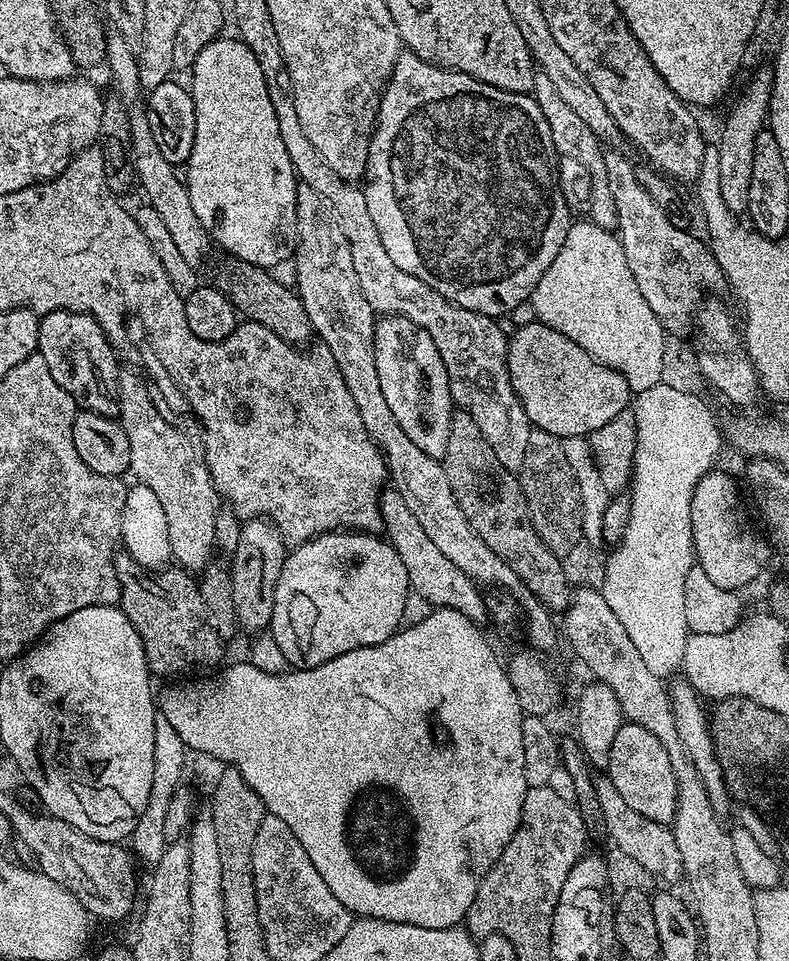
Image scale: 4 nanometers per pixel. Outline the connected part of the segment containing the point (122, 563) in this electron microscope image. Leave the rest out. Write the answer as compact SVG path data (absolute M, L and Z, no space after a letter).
M123 550L115 553L114 563L120 583L118 606L138 630L149 673L156 675L157 672L160 676L180 678L185 674L195 673L192 672L195 668L221 663L220 635L210 626L199 583L187 571L151 572L138 562L134 562L134 558L130 558L130 554Z

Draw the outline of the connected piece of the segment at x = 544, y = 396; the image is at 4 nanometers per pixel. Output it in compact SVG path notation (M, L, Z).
M539 322L517 327L508 342L510 382L533 428L541 428L558 437L592 435L598 426L606 426L630 404L628 380L618 370L598 363L582 346L570 342Z

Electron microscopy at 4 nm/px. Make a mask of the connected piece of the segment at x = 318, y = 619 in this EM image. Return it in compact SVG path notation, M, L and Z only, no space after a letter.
M337 530L297 544L284 557L278 590L274 594L274 614L270 634L286 654L293 669L322 666L350 650L386 642L401 627L410 585L402 558L387 539L371 532Z

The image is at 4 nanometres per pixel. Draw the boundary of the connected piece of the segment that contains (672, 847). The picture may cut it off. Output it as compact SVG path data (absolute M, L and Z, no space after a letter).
M597 779L596 789L598 802L602 802L603 831L608 831L608 836L616 843L617 850L622 855L629 856L638 867L645 868L650 875L657 876L660 880L681 879L684 876L682 854L678 854L678 842L674 842L671 827L638 814L638 810L634 810L622 799L622 794L618 794L611 780Z

